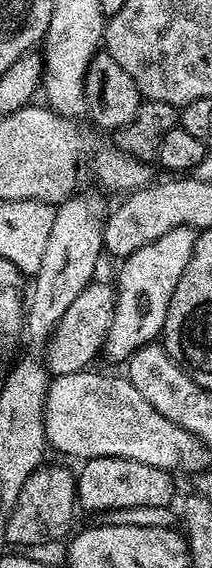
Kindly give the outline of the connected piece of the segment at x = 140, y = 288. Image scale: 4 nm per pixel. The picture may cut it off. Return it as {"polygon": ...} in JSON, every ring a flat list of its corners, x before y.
{"polygon":[[178,226,122,259,120,266,123,267,115,286,113,320,101,349,104,355,108,354,119,364,126,363,142,346,152,345,162,335,173,288,177,288,177,280,181,280,181,272,185,272,185,264,189,264,189,256,193,256,196,237,192,227]]}

